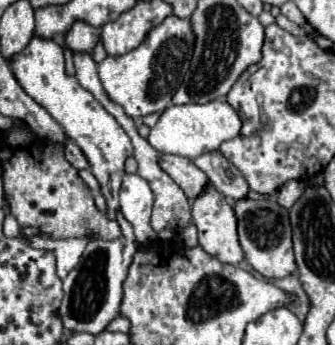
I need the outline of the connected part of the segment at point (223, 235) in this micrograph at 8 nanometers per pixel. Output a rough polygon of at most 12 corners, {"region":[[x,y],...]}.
{"region":[[214,187],[192,201],[200,247],[222,263],[244,259],[232,205]]}

